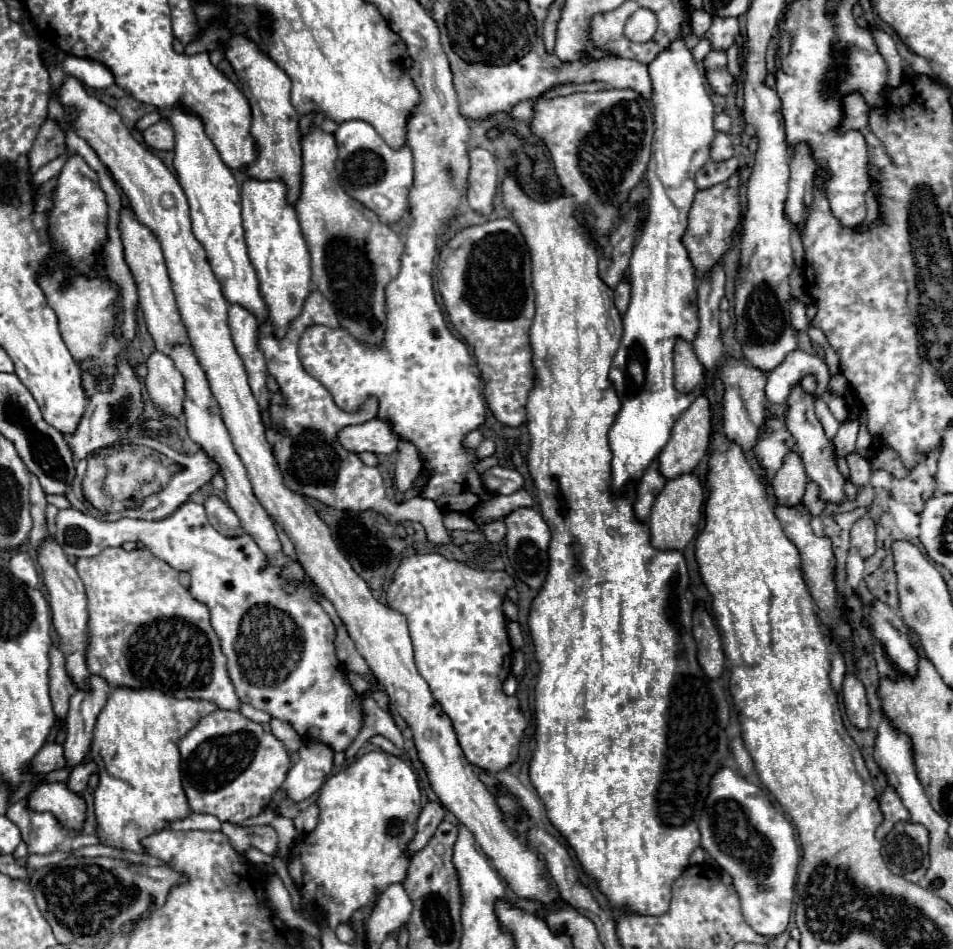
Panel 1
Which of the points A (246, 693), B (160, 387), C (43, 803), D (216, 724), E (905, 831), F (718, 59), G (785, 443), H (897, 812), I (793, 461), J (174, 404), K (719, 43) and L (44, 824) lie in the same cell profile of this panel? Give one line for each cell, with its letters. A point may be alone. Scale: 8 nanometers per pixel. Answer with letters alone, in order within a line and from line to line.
A
B J
C
D
E
F
G
H
I
K
L

